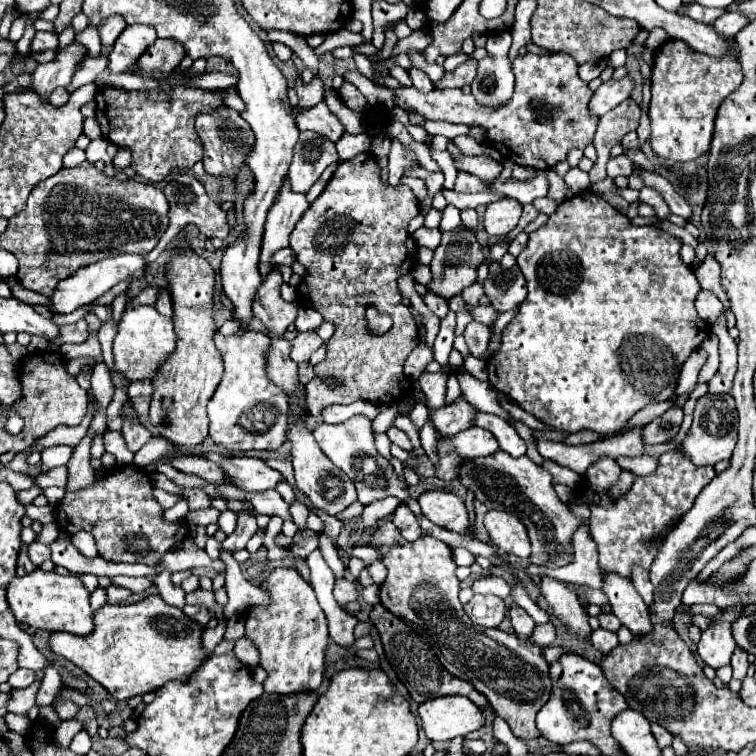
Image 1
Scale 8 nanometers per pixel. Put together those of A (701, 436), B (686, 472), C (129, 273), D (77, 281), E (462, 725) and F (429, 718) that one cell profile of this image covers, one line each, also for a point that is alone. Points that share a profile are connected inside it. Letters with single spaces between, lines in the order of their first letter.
A
B
C D
E F

